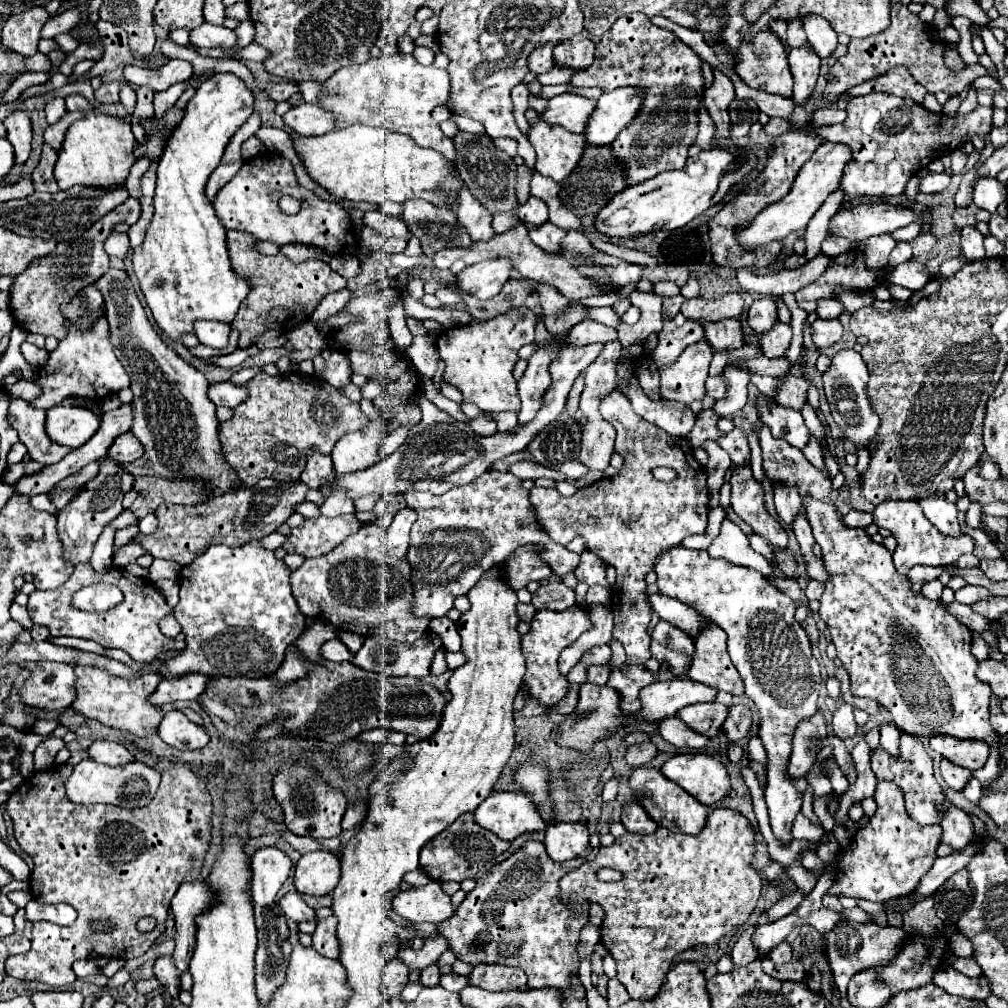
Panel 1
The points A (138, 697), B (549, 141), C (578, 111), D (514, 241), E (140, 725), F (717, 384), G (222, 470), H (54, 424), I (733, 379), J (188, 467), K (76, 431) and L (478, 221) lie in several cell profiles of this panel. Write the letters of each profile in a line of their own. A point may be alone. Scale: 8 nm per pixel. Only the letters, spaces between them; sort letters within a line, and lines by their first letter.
A E
B
C
D
F
G J
H K
I
L

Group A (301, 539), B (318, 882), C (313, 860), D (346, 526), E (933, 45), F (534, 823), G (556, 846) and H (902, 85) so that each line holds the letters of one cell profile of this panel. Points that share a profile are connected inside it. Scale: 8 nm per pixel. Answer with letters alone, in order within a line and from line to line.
A D
B C
E
F
G
H

